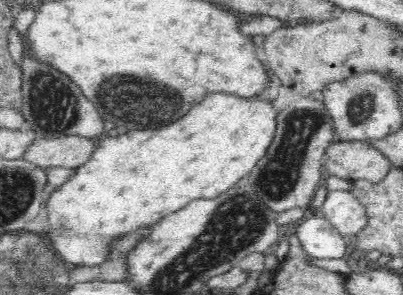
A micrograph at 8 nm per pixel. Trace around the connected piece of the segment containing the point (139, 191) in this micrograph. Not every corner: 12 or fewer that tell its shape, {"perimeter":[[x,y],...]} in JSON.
{"perimeter":[[205,96],[101,137],[47,193],[42,236],[94,267],[249,175],[263,97]]}

